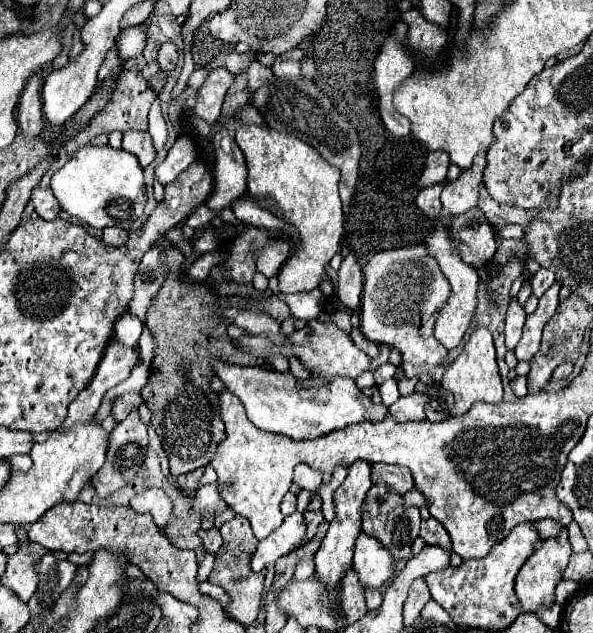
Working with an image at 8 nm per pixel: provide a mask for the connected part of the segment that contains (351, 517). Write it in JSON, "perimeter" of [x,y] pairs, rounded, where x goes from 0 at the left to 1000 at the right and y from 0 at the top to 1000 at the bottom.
{"perimeter":[[[599,728],[589,738],[589,747],[582,754],[582,760],[572,766],[572,773],[562,779],[562,795],[565,795],[565,820],[555,826],[555,839],[538,864],[538,870],[531,874],[531,896],[535,896],[535,912],[545,915],[555,927],[555,934],[562,934],[568,927],[568,921],[575,918],[578,905],[585,902],[585,896],[592,896],[595,886],[595,864],[599,864],[599,852],[609,842],[609,810],[605,801],[616,791],[619,776],[626,773],[626,735],[619,728]]]}

